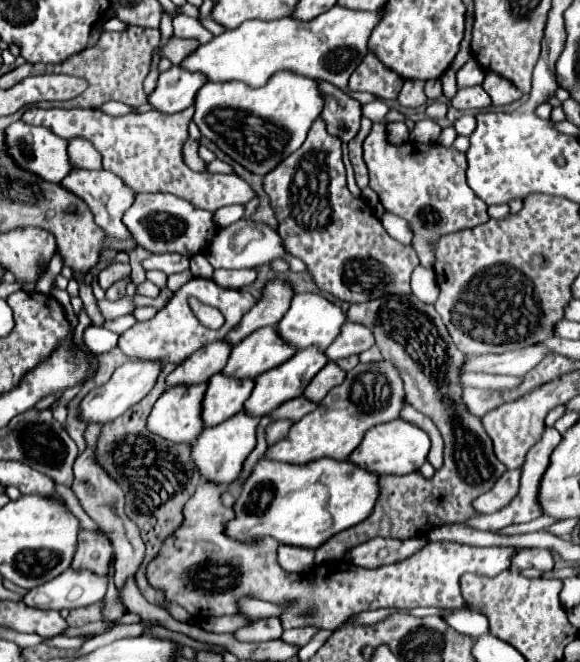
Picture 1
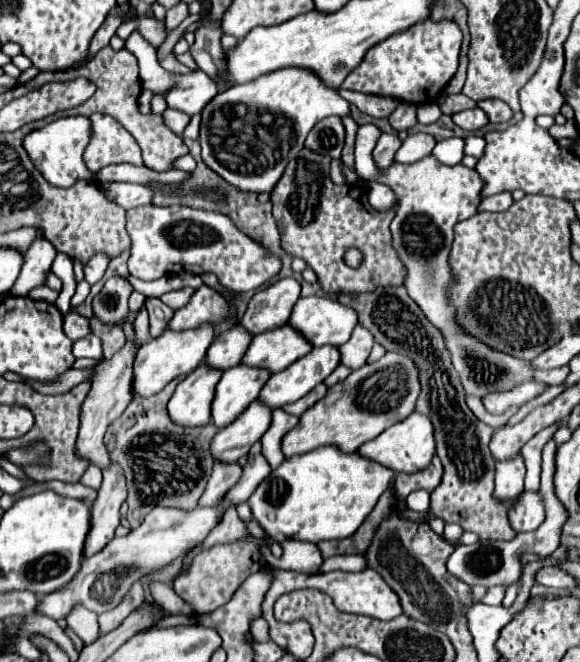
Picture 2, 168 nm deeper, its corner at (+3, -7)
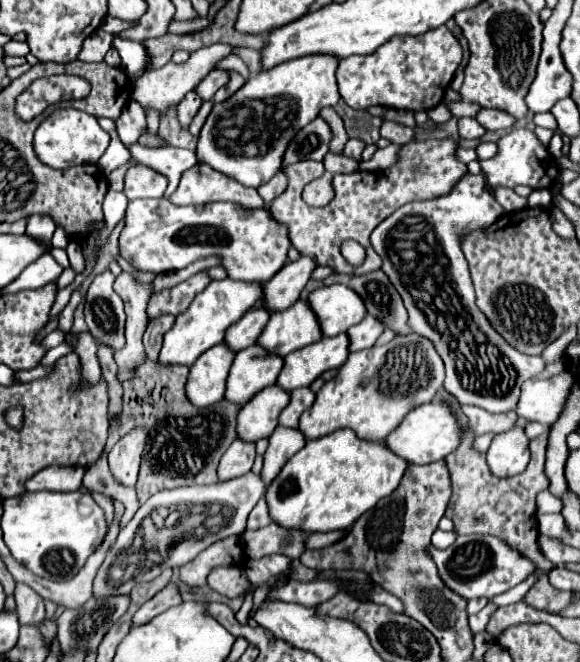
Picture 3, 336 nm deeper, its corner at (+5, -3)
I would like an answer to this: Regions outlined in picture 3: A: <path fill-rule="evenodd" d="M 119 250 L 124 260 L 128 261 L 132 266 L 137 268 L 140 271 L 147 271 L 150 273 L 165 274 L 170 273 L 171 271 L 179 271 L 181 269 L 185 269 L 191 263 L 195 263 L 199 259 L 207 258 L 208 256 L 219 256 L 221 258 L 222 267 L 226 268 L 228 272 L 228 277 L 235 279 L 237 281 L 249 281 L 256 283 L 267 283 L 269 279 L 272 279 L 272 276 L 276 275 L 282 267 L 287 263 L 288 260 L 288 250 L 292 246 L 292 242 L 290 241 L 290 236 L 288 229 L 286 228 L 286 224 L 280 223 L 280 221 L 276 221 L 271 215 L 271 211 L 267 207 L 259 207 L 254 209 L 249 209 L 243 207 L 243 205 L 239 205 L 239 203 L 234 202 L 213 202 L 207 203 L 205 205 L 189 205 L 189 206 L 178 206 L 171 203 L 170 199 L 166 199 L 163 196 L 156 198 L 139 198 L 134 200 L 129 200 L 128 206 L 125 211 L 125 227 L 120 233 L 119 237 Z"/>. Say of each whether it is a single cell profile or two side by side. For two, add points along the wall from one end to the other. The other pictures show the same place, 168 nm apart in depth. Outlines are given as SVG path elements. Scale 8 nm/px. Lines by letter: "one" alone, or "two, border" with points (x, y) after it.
A: one

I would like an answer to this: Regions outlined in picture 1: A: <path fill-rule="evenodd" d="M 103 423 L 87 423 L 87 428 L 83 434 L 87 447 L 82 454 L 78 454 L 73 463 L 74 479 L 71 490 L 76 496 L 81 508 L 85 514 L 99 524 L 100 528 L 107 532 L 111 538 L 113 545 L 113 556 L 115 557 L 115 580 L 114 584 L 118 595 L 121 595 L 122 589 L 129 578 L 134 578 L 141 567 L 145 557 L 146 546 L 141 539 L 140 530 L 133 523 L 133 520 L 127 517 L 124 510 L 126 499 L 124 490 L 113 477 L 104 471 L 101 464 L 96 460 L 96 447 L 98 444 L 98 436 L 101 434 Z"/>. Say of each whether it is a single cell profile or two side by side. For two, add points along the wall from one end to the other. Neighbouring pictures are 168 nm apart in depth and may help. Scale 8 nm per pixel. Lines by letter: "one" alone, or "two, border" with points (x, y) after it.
A: one

